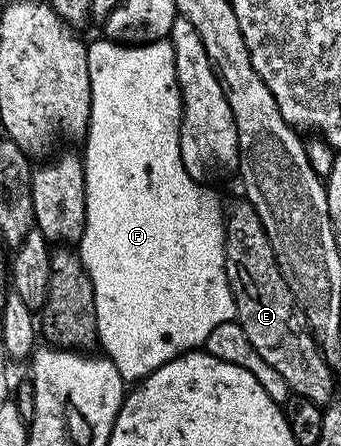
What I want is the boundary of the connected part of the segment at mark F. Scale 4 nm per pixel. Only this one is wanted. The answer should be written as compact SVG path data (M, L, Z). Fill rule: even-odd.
M101 38L102 40L89 41L86 49L86 57L88 58L88 74L90 75L90 98L92 106L90 107L90 124L86 127L86 135L84 137L84 145L86 144L86 152L84 151L84 163L86 165L86 225L82 231L81 240L77 241L76 248L80 253L80 259L86 272L90 275L90 281L94 287L94 327L98 329L97 343L102 344L105 355L116 366L116 370L120 374L120 378L124 382L141 382L155 372L160 366L164 366L168 361L176 359L177 356L187 352L201 349L206 343L208 334L212 334L212 330L216 326L227 323L227 312L233 309L234 298L230 290L230 283L226 280L226 234L224 231L224 204L218 201L218 196L214 192L209 192L210 188L205 183L198 183L189 176L188 170L185 169L184 162L181 161L181 155L178 152L178 131L181 128L182 102L181 94L178 92L176 66L174 65L174 50L169 39L152 40L144 44L115 42L109 38Z

